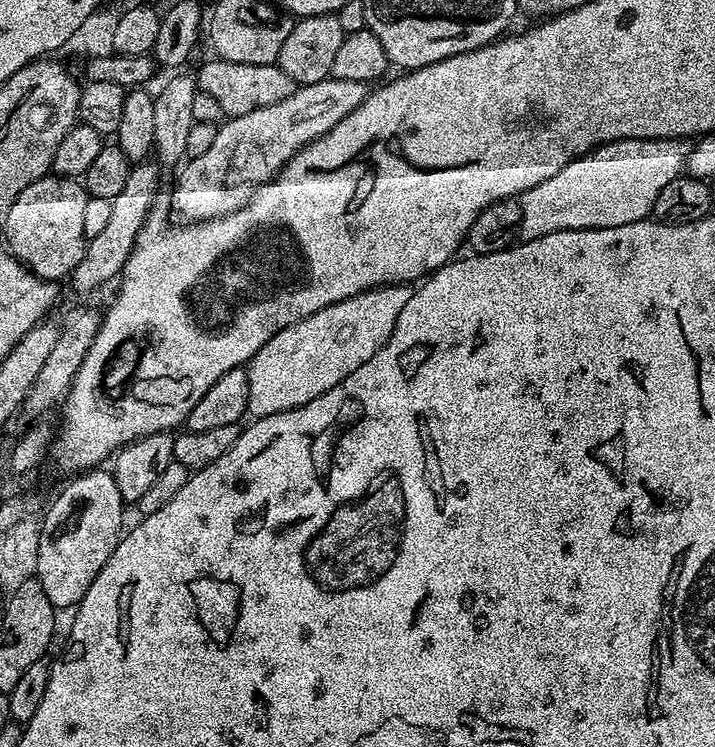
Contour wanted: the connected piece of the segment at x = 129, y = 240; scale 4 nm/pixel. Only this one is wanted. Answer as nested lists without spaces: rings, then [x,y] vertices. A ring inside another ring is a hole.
[[[136,162],[132,164],[130,178],[126,178],[126,186],[122,186],[122,194],[118,194],[111,201],[110,219],[107,226],[94,234],[84,245],[84,257],[72,271],[70,283],[80,296],[88,296],[95,288],[108,284],[123,273],[126,262],[134,250],[134,242],[148,221],[148,215],[154,211],[152,204],[156,200],[156,191],[160,188],[161,165],[156,162]]]

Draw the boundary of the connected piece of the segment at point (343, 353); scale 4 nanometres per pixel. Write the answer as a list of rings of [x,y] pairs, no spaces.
[[[385,284],[382,288],[371,288],[354,298],[346,298],[342,302],[334,302],[314,314],[310,318],[302,318],[274,334],[270,342],[249,361],[246,371],[250,382],[250,398],[247,413],[254,418],[262,418],[270,414],[282,414],[286,410],[294,410],[306,402],[314,402],[318,394],[326,394],[326,390],[334,390],[342,382],[342,378],[350,378],[362,362],[370,362],[374,354],[383,344],[388,343],[390,334],[394,334],[394,326],[398,322],[398,314],[410,302],[413,289],[402,284]]]

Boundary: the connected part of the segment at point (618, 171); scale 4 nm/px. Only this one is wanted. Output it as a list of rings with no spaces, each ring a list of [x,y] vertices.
[[[615,140],[601,144],[585,156],[571,160],[558,170],[558,174],[546,178],[546,182],[538,182],[538,186],[526,190],[519,197],[522,206],[519,235],[524,240],[533,240],[546,234],[558,234],[562,230],[613,228],[649,219],[654,202],[658,202],[658,194],[662,194],[662,189],[685,171],[688,150],[689,145],[684,140]]]

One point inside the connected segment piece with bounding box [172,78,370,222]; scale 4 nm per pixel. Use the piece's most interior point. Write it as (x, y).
(250, 150)

